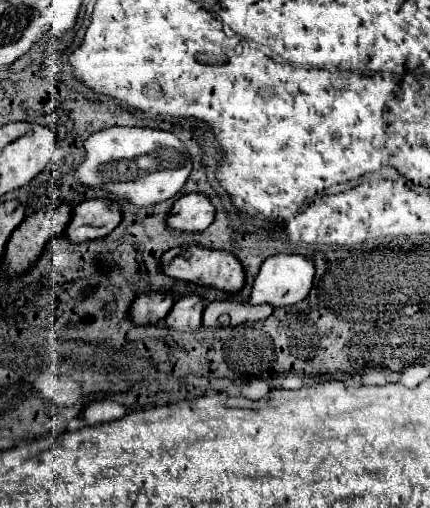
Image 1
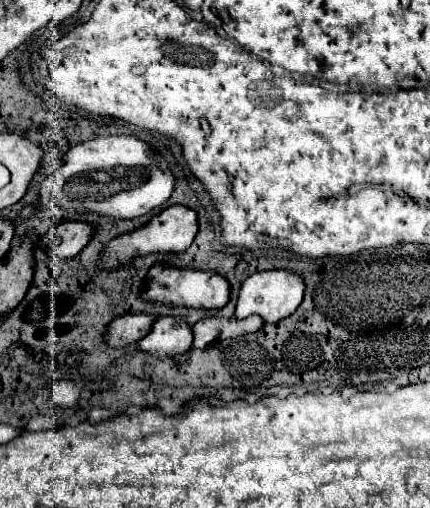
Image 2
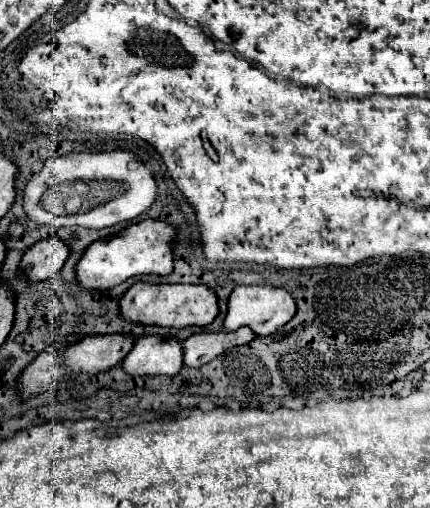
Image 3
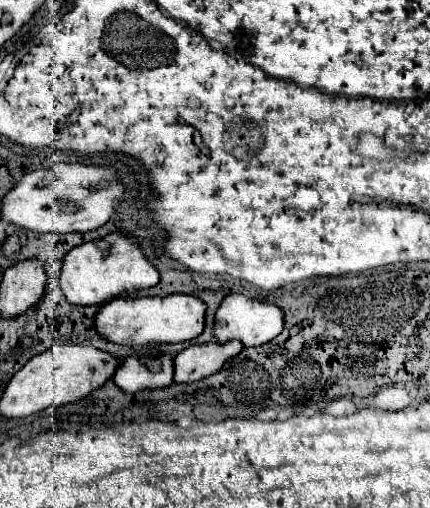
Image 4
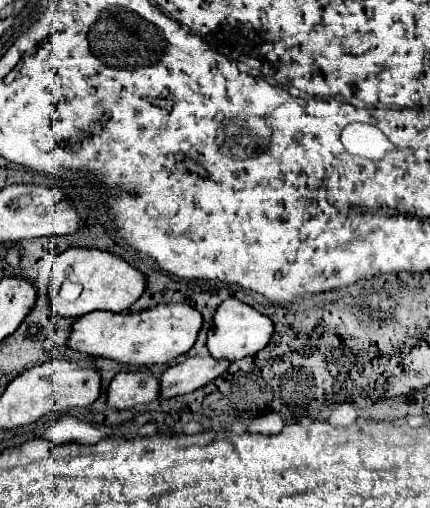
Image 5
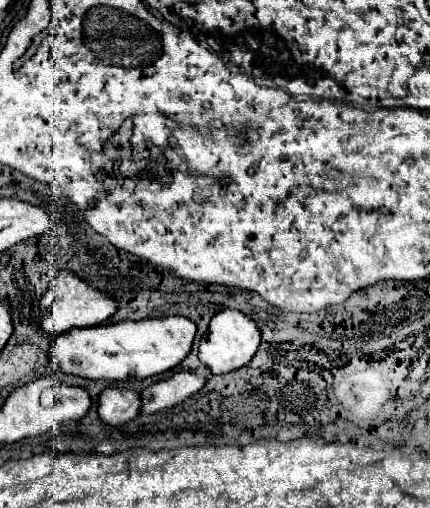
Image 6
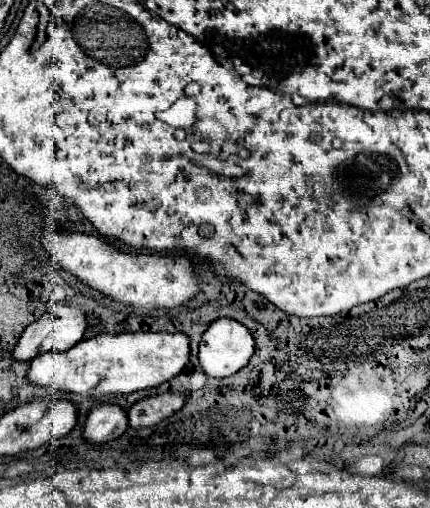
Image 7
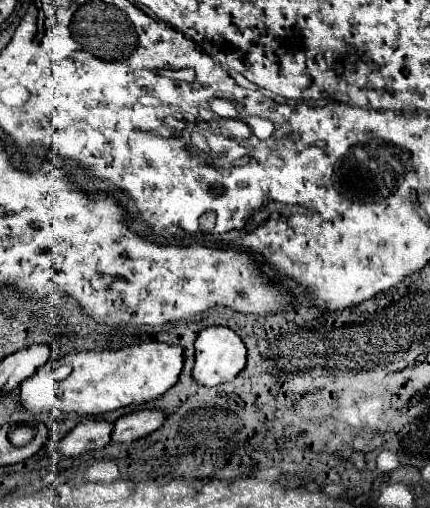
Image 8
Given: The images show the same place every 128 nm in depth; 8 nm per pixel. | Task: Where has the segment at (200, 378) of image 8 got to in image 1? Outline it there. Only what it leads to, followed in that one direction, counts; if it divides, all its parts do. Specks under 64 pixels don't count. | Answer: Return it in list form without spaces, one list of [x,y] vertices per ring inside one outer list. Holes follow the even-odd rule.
[[[278,254],[268,258],[258,276],[254,278],[252,292],[248,304],[270,304],[272,308],[282,308],[282,306],[292,306],[304,300],[312,288],[312,276],[314,276],[314,264],[312,260],[300,256],[300,254]]]

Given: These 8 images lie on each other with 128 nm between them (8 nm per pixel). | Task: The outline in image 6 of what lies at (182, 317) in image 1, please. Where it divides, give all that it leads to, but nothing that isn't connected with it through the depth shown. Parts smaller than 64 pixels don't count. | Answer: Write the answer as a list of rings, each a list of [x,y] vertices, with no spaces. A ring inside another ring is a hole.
[[[106,388],[98,398],[98,418],[106,426],[122,426],[136,418],[140,394],[132,390]]]

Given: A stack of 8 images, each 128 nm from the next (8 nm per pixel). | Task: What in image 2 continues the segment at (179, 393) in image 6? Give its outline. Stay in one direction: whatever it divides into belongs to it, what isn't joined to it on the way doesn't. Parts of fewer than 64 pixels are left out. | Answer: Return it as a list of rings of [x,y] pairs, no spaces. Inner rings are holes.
[[[250,316],[244,320],[236,320],[236,318],[206,318],[194,324],[192,334],[194,334],[194,342],[192,348],[208,348],[210,344],[214,344],[216,340],[226,340],[226,338],[236,338],[236,336],[244,336],[244,334],[252,334],[258,332],[262,328],[262,320],[258,316]]]

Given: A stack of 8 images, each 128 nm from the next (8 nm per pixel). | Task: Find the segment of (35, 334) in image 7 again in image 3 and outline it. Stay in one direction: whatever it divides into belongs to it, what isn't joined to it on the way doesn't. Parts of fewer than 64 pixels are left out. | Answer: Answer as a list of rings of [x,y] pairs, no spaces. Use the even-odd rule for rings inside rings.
[[[144,220],[126,226],[122,232],[92,242],[76,264],[76,280],[82,290],[108,290],[132,276],[156,274],[164,276],[172,272],[172,250],[170,242],[174,238],[174,228],[160,220]]]

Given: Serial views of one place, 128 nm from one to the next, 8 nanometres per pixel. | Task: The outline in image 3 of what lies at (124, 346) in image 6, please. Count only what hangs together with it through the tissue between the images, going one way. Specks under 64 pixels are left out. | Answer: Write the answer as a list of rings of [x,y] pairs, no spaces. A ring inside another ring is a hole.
[[[136,282],[126,290],[120,300],[120,318],[140,326],[162,326],[162,328],[188,328],[208,326],[218,314],[218,300],[206,286],[192,284],[150,284]]]

